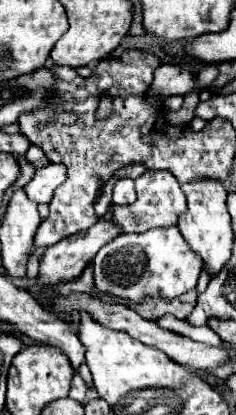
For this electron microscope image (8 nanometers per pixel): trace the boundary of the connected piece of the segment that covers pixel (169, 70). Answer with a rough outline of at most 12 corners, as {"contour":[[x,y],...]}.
{"contour":[[174,64],[154,72],[152,96],[188,94],[196,78]]}

